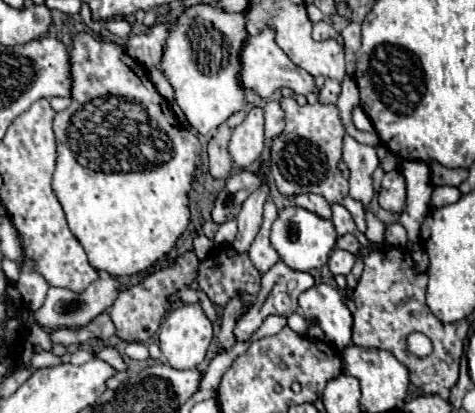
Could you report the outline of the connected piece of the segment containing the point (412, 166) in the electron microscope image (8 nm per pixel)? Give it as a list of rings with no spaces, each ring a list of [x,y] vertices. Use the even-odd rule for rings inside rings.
[[[404,160],[401,164],[401,172],[407,180],[407,208],[401,212],[399,222],[405,226],[409,242],[419,242],[419,228],[429,212],[427,202],[433,192],[431,186],[431,172],[429,166],[420,160]]]

